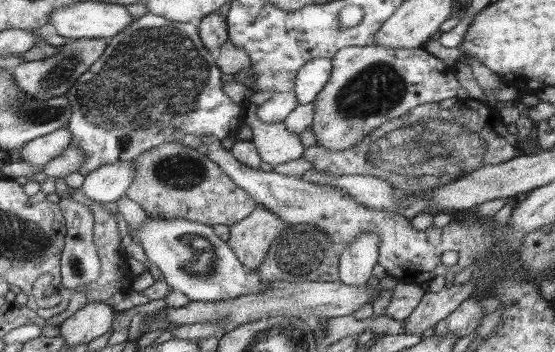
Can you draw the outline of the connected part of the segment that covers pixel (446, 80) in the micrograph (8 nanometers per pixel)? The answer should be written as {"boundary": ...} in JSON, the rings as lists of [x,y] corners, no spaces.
{"boundary":[[[380,45],[342,48],[332,59],[328,83],[313,102],[314,115],[310,129],[315,133],[316,144],[327,150],[347,150],[362,142],[375,128],[405,115],[415,107],[457,97],[461,86],[457,82],[453,67],[455,66],[445,66],[441,59],[423,48],[385,48]]]}

